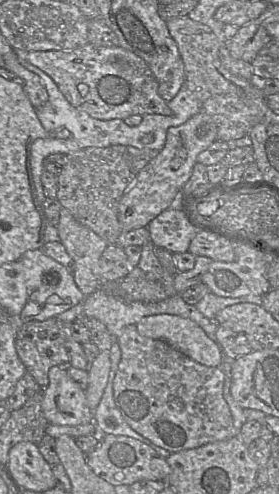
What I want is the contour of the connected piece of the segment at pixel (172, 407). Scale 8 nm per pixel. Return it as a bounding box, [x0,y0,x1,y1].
[113,324,234,453]

